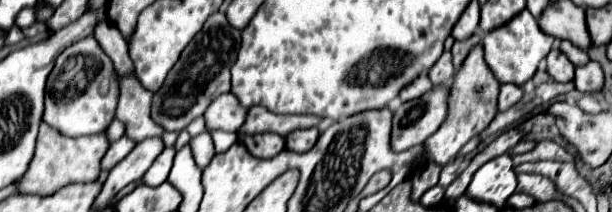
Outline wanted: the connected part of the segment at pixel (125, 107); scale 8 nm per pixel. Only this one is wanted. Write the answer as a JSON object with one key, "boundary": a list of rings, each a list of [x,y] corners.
{"boundary":[[[133,77],[121,79],[117,117],[125,123],[127,137],[137,143],[165,133],[161,125],[155,125],[155,121],[151,121],[151,97],[153,93],[143,89],[143,85]]]}

